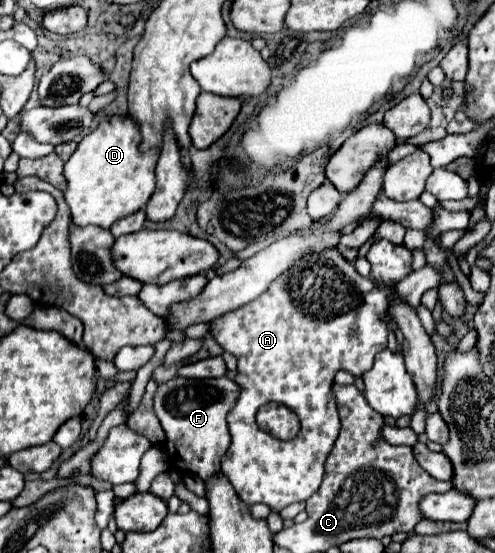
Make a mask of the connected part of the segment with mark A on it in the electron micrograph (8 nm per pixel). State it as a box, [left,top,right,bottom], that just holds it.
[210,248,388,512]

